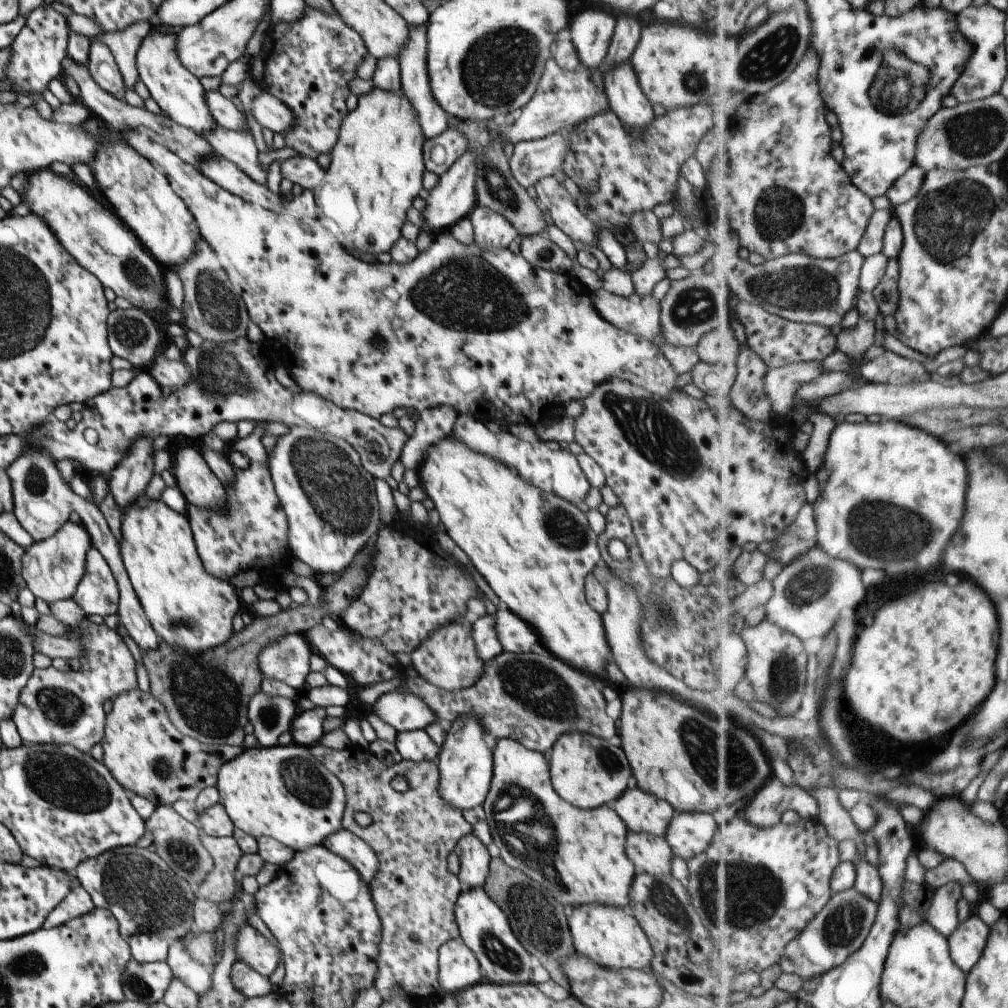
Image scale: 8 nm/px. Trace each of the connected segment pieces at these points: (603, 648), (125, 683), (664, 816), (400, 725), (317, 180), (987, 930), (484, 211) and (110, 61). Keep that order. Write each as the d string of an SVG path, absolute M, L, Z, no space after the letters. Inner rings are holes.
M452 435L442 438L438 444L430 446L424 454L422 466L419 466L418 474L420 483L424 486L427 498L434 502L434 507L440 515L440 522L446 527L446 534L470 557L472 564L476 570L482 574L482 578L488 583L488 586L498 596L501 603L508 606L514 614L518 614L524 622L528 622L530 626L536 626L536 632L542 640L542 644L558 658L562 658L564 662L572 664L574 668L580 668L584 672L600 672L606 666L606 658L610 658L610 648L604 636L604 628L602 628L602 616L598 612L594 612L584 598L584 578L592 573L594 566L601 561L601 553L598 545L598 537L590 528L585 515L576 505L566 502L564 498L558 498L551 493L543 493L536 486L532 486L522 480L516 470L510 470L508 466L504 466L502 462L486 456L486 454L478 454L474 450L470 450L468 446L462 446L462 442L454 440Z
M40 615L38 616L38 622L35 625L38 630L42 630L42 632L46 632L46 634L50 634L54 637L62 637L68 639L68 634L72 633L73 631L78 631L80 633L80 637L77 639L70 639L70 640L76 640L78 642L78 646L82 646L82 658L78 658L81 663L81 669L79 671L74 672L74 670L70 670L70 672L59 672L58 670L55 670L53 667L49 667L46 669L40 669L40 668L34 668L34 671L32 672L32 675L30 676L30 679L27 681L26 686L24 686L24 689L22 690L22 693L20 694L19 702L17 709L14 710L14 716L12 716L12 721L14 722L14 725L16 726L16 729L18 730L18 733L21 737L21 742L26 746L44 746L46 744L50 744L52 746L62 746L62 744L68 744L70 746L74 746L76 750L80 750L82 754L89 754L91 753L91 749L94 748L94 746L99 745L102 741L104 730L106 728L106 718L108 718L108 714L104 711L103 705L106 702L106 700L114 700L114 698L118 697L118 694L130 692L132 690L138 689L137 684L137 675L136 675L136 662L130 653L130 650L128 649L128 646L123 642L123 639L120 637L120 634L114 629L110 629L105 623L102 624L96 624L94 622L90 621L90 618L87 616L78 624L78 626L64 626L60 620L56 620L54 616L46 616Z
M627 788L612 808L618 817L626 824L629 832L634 834L647 833L653 836L665 836L675 811L668 802L640 790Z
M402 690L382 694L370 710L397 733L425 730L428 725L437 722L426 702Z
M294 156L280 164L280 174L293 184L299 184L303 189L315 192L321 187L326 171L318 166L317 160Z
M973 912L949 938L954 961L968 975L981 964L993 938L993 928Z
M474 206L468 218L473 228L474 243L480 246L480 250L498 252L520 236L504 216L484 206Z
M91 40L87 64L91 78L114 98L124 100L126 88L110 48L101 40Z

